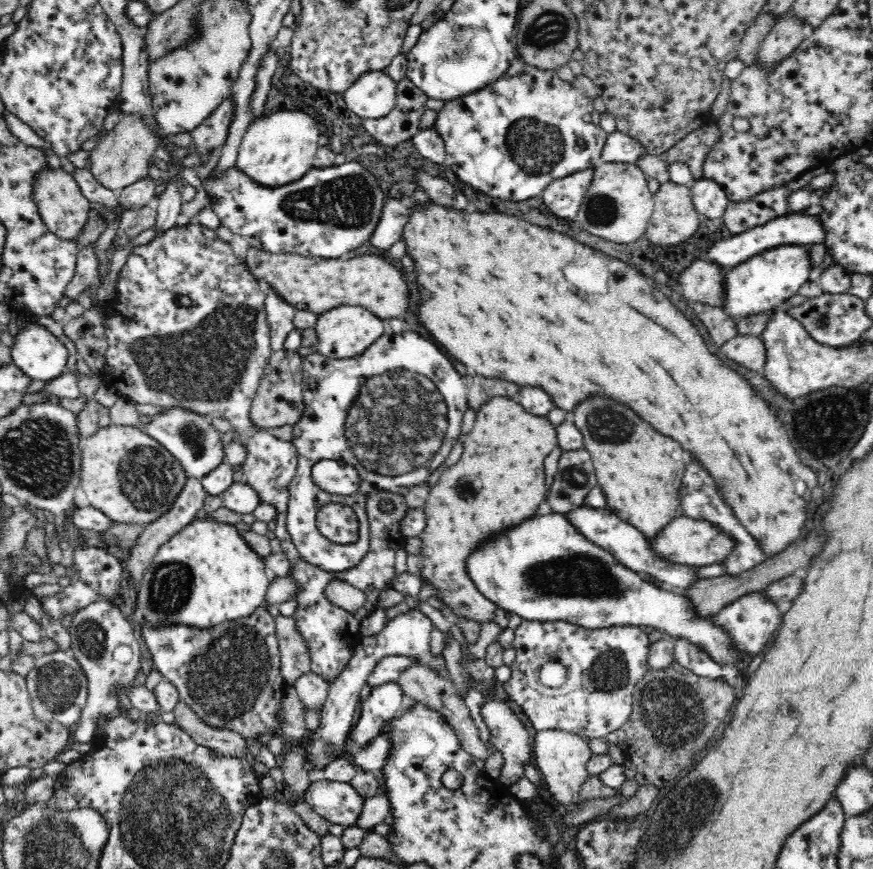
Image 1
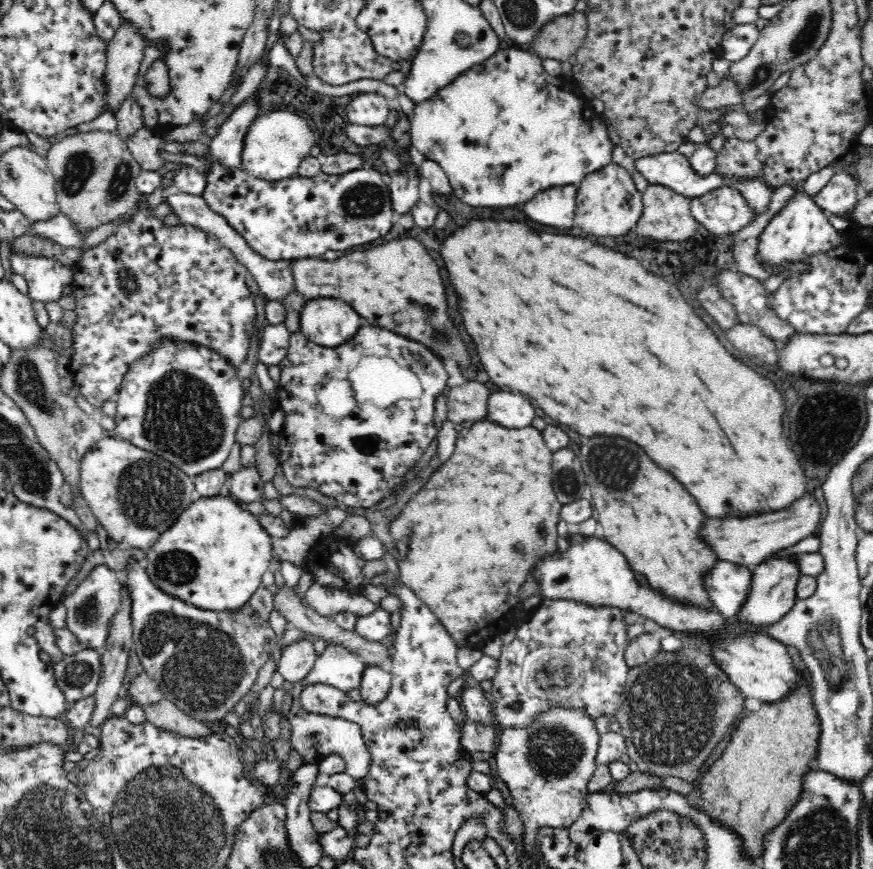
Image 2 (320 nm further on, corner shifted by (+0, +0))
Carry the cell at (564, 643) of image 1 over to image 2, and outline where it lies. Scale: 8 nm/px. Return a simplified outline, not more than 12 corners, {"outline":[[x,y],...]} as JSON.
{"outline":[[546,598],[502,647],[496,726],[624,701],[623,609]]}

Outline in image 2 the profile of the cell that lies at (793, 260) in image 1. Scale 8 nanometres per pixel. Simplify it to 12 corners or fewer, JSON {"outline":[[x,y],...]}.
{"outline":[[795,189],[759,236],[772,264],[843,242],[815,196]]}

